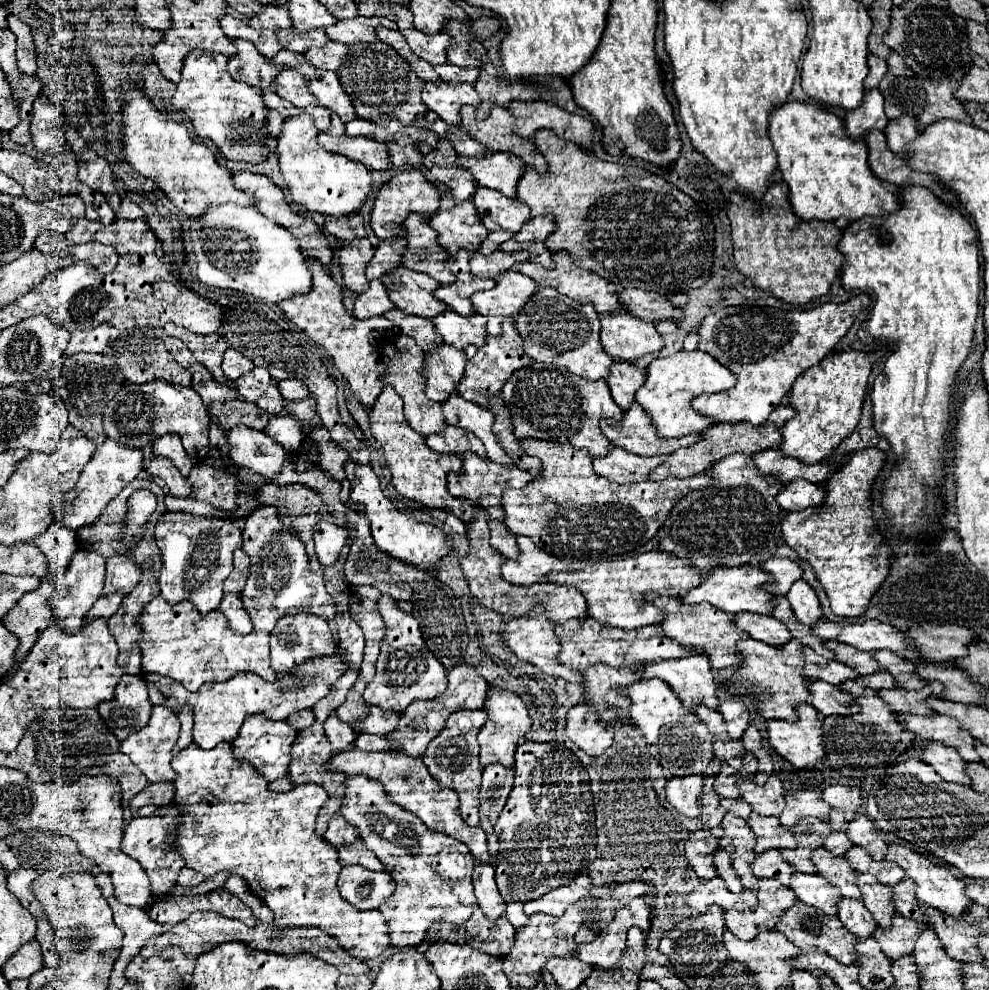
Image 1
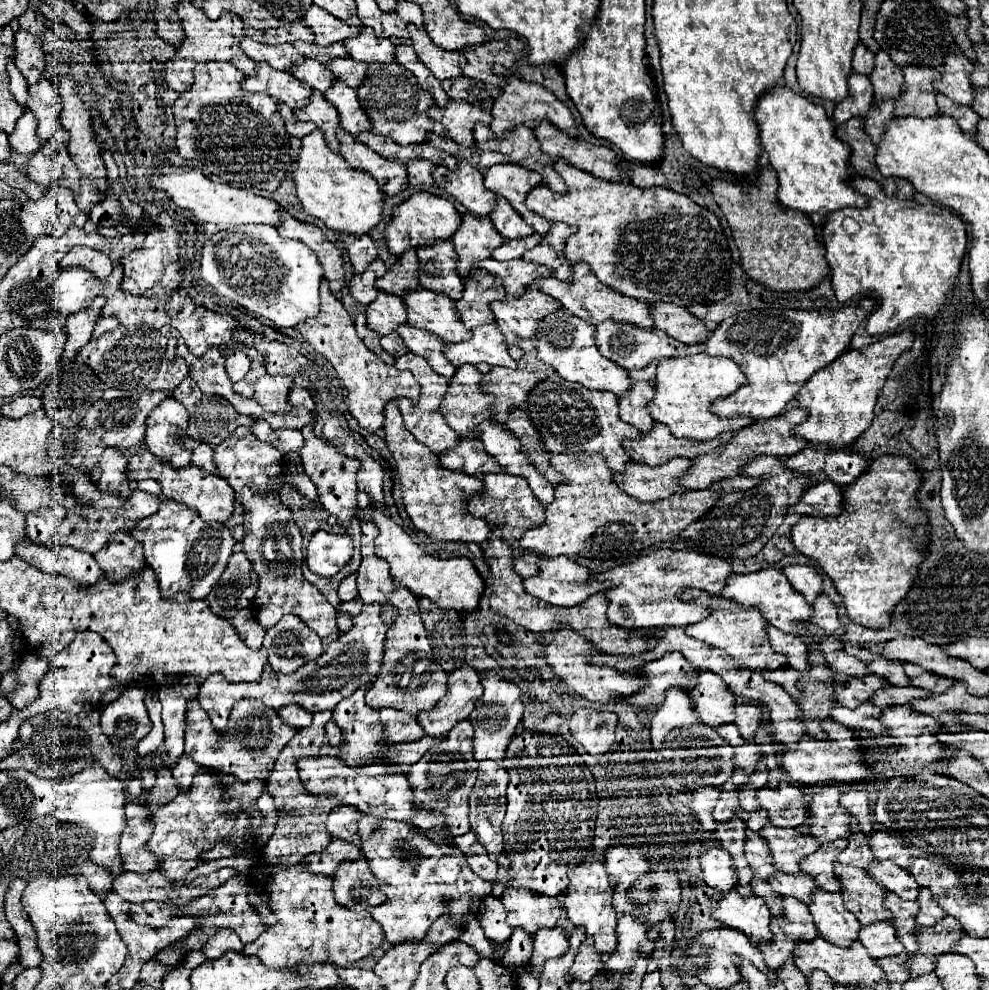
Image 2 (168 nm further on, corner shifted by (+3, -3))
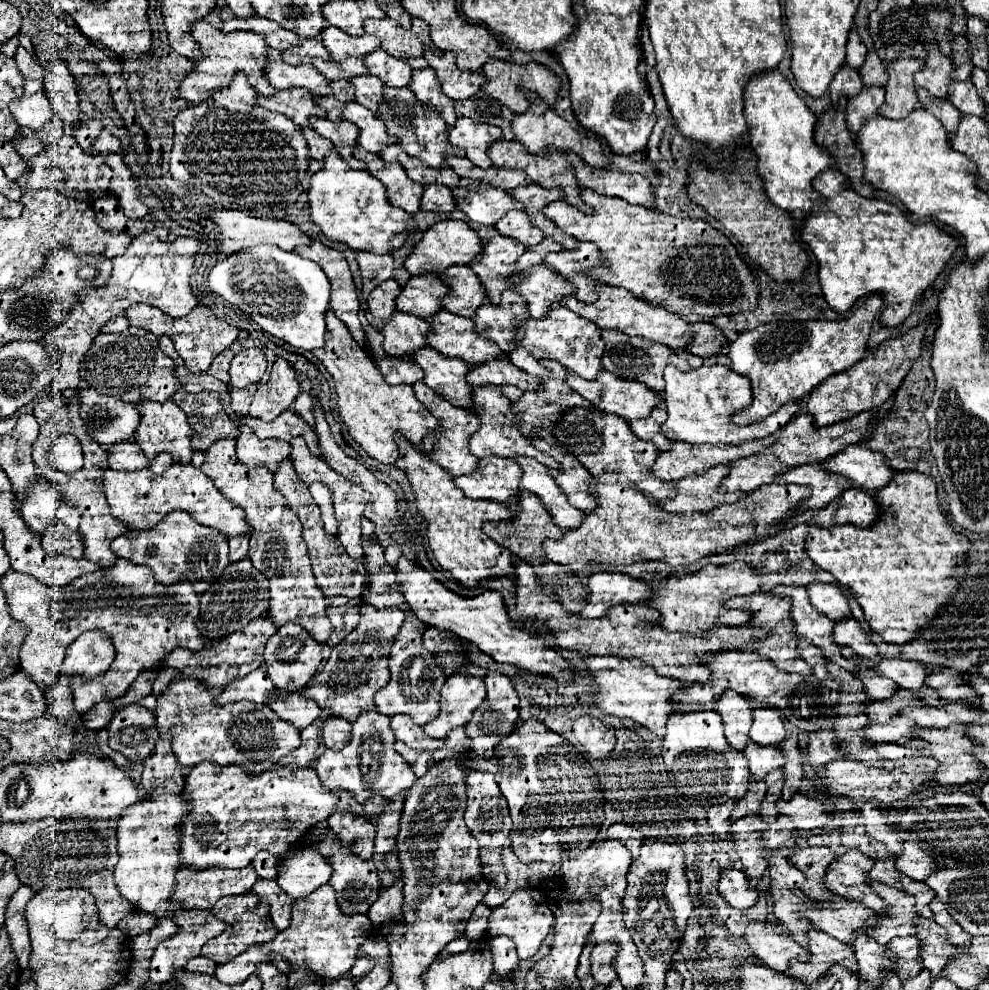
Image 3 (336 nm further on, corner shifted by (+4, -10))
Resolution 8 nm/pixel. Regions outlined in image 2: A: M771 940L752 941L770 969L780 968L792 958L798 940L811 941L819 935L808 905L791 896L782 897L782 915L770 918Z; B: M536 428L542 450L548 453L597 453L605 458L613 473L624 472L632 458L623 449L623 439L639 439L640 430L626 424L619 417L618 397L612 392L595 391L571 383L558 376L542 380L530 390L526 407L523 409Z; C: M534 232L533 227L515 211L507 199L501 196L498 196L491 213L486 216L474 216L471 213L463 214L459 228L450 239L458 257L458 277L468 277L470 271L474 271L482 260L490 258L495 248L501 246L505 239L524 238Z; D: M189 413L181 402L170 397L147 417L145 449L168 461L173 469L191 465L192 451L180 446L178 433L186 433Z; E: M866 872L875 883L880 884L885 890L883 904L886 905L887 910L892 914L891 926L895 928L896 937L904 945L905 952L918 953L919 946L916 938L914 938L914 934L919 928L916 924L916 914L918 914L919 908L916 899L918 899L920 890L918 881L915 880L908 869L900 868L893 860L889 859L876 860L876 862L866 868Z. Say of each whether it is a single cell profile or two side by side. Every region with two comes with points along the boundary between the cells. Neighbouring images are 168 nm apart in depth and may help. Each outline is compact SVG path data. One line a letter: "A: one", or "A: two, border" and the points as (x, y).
A: one
B: one
C: two, border (488, 215), (487, 217), (493, 226), (506, 238)
D: one
E: two, border (885, 890), (893, 892), (904, 899), (915, 901)

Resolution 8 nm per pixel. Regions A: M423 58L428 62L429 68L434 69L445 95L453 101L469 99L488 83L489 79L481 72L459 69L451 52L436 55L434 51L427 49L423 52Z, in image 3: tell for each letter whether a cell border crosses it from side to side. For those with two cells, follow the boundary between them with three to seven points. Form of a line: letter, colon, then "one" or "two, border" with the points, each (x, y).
A: one

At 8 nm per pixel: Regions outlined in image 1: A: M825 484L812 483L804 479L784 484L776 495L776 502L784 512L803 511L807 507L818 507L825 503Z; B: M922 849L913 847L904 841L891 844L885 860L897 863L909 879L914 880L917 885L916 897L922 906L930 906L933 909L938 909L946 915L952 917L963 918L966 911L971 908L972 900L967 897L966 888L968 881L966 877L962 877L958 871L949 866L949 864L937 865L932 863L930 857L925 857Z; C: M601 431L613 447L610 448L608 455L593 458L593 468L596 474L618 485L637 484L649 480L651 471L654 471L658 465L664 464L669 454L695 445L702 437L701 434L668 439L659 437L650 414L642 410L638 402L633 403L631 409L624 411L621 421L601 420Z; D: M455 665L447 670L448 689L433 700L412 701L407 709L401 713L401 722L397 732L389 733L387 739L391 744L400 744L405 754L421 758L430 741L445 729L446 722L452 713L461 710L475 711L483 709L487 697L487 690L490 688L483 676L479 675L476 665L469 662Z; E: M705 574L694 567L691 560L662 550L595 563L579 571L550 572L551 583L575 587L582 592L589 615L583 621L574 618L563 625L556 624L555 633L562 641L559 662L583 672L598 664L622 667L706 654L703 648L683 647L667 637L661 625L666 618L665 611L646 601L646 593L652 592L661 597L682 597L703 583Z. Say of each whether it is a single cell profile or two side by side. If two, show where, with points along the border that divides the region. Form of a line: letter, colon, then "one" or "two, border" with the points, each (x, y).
A: one
B: one
C: two, border (613, 446), (621, 446), (630, 452), (644, 456), (668, 454)
D: one
E: two, border (589, 617), (593, 617), (604, 624), (627, 629), (637, 628), (646, 624), (660, 624)

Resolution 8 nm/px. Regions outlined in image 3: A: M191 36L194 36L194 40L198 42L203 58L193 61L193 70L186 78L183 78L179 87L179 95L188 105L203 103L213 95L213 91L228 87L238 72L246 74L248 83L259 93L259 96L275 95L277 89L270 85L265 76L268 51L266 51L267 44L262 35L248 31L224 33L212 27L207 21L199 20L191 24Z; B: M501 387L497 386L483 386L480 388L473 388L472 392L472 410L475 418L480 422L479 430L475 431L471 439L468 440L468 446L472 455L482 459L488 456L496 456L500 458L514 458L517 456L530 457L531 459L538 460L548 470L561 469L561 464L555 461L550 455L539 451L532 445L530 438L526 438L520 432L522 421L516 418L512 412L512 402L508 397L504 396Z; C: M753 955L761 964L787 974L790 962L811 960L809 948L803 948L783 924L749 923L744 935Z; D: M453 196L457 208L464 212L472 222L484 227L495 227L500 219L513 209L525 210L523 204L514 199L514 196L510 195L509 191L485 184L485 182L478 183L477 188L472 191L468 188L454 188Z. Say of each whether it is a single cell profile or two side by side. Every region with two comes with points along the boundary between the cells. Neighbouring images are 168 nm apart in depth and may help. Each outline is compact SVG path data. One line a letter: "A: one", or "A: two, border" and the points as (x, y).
A: one
B: one
C: one
D: one

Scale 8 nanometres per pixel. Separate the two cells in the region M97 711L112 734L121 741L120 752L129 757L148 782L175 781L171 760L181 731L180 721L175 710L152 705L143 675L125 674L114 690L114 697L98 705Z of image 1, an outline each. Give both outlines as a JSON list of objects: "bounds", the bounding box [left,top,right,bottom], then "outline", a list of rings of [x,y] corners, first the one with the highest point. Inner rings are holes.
[{"bounds":[97,674,152,742],"outline":[[[125,674],[114,690],[114,697],[98,705],[97,711],[122,742],[149,725],[152,708],[143,675]]]},{"bounds":[120,706,181,782],"outline":[[[153,706],[149,725],[141,732],[132,733],[125,741],[120,743],[120,752],[128,756],[130,761],[136,765],[146,776],[148,782],[168,782],[175,781],[175,771],[172,767],[173,748],[178,742],[181,731],[180,721],[176,716],[175,710],[165,706]]]}]

